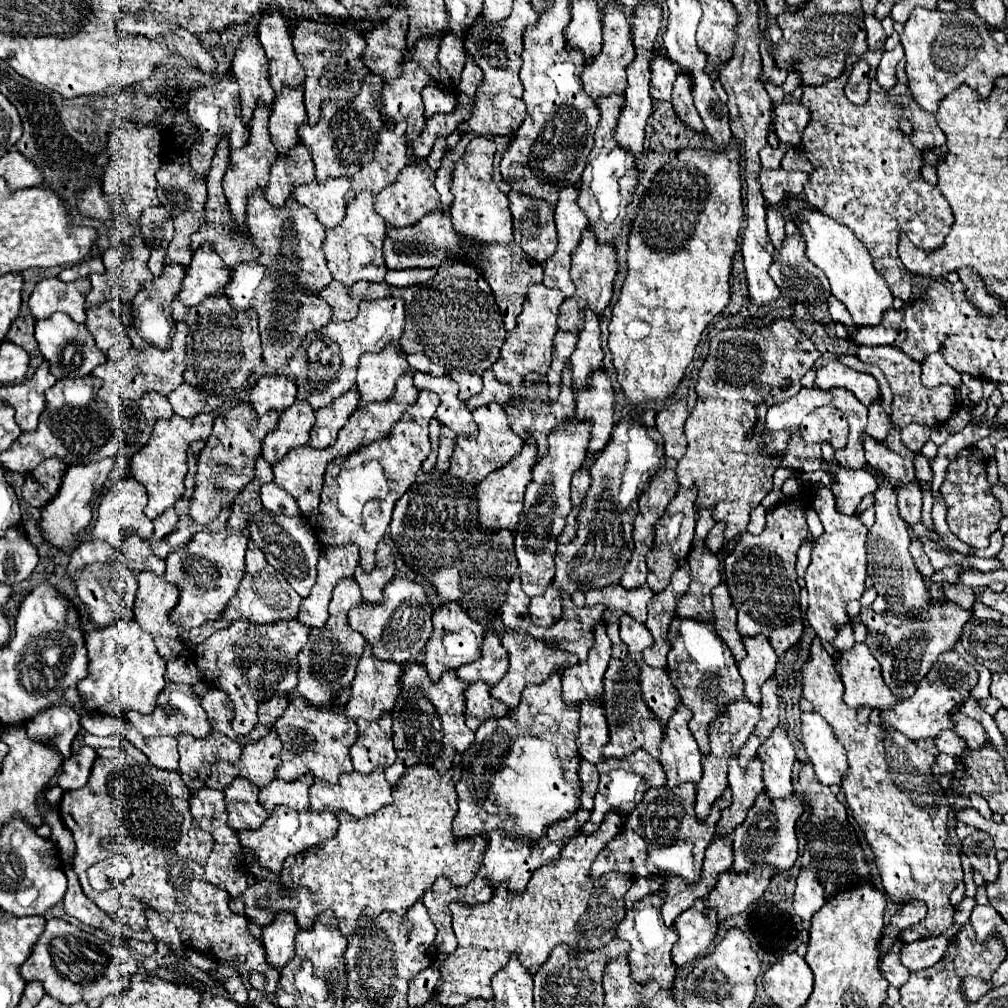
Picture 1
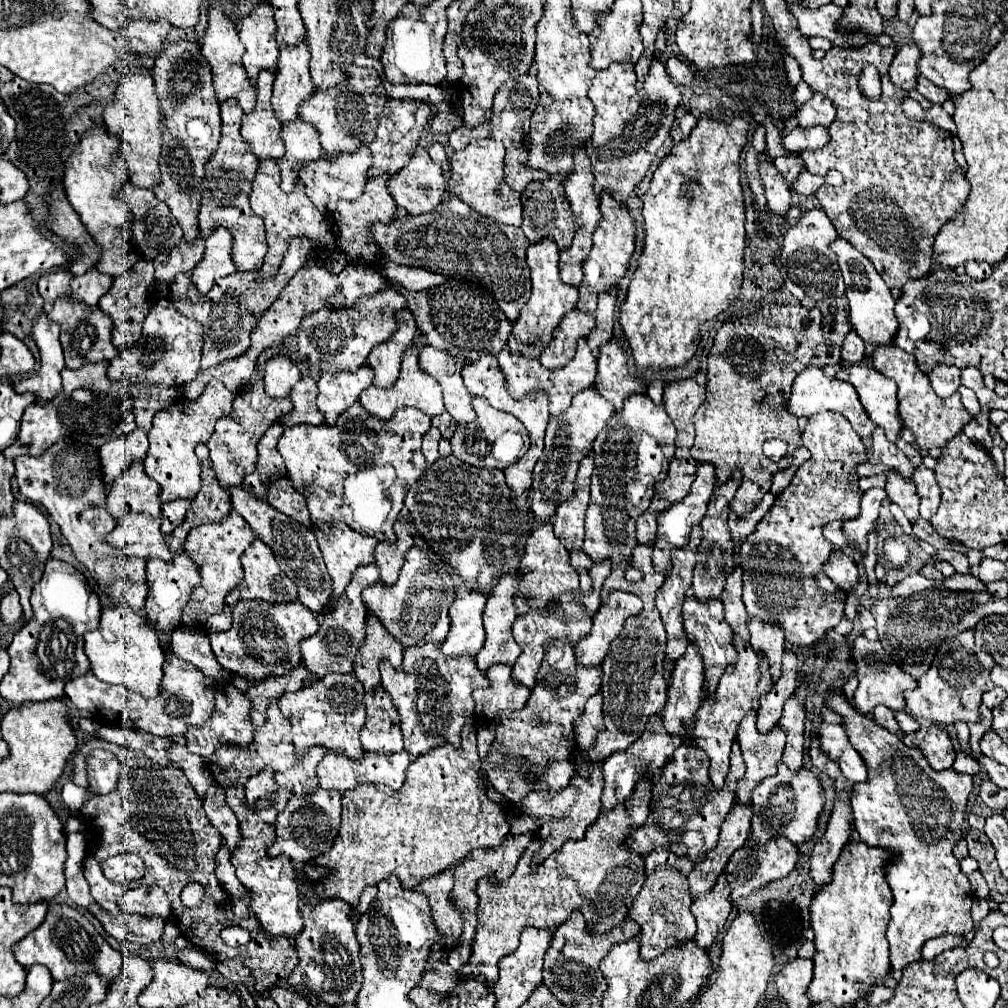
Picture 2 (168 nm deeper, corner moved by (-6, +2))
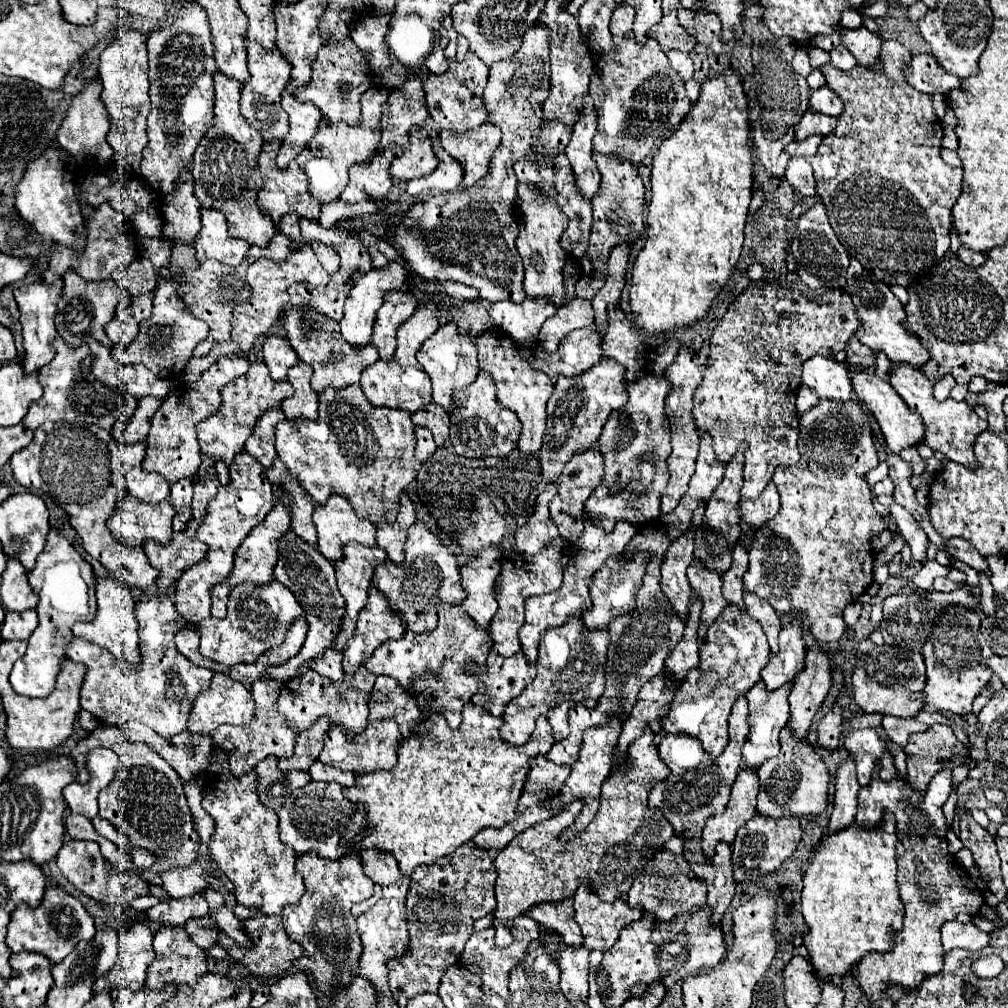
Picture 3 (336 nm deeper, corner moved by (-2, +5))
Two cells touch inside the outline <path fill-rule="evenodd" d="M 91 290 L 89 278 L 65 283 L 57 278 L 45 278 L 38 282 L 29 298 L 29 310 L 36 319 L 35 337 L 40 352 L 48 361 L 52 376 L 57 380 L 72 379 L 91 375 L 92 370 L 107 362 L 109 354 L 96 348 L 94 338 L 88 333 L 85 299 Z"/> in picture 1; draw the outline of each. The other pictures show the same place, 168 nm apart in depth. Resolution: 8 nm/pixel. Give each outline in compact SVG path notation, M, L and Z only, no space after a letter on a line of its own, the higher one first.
M45 278L38 282L29 298L29 310L36 320L45 320L56 312L67 314L77 324L87 320L85 299L91 290L89 278L65 283L57 278Z
M56 312L45 320L35 322L35 337L40 352L48 361L52 376L57 380L72 379L91 375L92 370L107 362L109 354L96 348L94 338L88 333L85 324L77 324L67 314Z

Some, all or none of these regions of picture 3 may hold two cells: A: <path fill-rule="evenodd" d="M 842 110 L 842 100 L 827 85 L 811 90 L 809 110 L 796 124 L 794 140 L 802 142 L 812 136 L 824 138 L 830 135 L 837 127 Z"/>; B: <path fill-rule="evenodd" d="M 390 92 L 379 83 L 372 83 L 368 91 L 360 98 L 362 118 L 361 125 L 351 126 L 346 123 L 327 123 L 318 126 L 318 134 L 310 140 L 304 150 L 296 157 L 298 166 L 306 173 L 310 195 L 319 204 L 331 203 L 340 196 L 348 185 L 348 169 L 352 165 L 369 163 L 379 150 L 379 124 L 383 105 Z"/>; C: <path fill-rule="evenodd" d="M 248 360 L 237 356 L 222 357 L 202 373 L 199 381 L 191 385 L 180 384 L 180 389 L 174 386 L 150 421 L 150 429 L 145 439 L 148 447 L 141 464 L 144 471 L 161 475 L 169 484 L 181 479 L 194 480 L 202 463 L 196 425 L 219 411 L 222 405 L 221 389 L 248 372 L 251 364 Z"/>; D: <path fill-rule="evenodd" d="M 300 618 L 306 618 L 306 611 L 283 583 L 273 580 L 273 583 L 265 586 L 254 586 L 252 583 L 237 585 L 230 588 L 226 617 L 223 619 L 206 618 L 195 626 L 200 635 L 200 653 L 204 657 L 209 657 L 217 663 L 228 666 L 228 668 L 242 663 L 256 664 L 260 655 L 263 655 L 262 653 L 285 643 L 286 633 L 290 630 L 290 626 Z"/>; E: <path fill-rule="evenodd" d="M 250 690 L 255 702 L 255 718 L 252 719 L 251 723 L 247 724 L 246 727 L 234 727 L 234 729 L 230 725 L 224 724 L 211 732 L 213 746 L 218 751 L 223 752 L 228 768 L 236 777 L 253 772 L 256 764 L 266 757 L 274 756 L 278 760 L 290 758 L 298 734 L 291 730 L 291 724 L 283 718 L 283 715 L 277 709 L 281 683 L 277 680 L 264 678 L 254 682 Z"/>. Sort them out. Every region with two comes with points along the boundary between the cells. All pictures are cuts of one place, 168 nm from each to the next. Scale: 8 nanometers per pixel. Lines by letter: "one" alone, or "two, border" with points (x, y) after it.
A: two, border (809, 110), (816, 110), (819, 113), (836, 118)
B: one
C: one
D: one
E: one

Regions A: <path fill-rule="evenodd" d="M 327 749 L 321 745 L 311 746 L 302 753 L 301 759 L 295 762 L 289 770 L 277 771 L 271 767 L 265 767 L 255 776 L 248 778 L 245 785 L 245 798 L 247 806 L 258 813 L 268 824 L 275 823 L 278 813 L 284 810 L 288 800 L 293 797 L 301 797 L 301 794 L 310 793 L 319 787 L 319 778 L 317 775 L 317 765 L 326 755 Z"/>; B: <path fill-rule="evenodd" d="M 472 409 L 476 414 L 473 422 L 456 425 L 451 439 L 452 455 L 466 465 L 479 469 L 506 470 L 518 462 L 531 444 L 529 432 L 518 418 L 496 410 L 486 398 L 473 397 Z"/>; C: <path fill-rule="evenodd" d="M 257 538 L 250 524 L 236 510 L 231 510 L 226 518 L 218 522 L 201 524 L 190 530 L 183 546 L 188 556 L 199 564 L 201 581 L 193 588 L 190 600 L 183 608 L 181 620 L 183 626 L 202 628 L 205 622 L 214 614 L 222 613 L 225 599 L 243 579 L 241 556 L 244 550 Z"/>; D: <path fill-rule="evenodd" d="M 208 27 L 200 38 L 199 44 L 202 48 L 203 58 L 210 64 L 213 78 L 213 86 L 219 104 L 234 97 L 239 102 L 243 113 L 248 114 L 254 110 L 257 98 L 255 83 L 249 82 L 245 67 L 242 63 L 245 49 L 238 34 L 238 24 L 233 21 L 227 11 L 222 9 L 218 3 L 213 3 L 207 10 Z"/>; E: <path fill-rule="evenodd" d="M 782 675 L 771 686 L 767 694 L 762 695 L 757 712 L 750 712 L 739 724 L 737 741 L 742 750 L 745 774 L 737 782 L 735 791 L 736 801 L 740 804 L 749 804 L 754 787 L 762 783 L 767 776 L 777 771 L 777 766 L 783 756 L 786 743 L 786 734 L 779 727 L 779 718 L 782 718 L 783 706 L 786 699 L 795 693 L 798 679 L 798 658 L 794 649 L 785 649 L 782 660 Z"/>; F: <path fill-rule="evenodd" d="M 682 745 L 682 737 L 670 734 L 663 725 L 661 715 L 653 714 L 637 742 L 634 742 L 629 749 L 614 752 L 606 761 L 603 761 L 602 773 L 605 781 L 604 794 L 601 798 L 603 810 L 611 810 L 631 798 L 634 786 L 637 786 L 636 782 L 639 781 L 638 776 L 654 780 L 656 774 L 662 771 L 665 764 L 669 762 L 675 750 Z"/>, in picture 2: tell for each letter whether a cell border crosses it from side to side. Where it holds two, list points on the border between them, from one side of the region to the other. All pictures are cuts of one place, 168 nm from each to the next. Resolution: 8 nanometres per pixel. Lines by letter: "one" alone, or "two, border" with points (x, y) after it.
A: two, border (276, 772), (274, 780), (288, 788), (293, 796)
B: one
C: one
D: one
E: two, border (756, 712), (756, 726), (760, 732), (765, 733), (775, 725), (778, 725)
F: one

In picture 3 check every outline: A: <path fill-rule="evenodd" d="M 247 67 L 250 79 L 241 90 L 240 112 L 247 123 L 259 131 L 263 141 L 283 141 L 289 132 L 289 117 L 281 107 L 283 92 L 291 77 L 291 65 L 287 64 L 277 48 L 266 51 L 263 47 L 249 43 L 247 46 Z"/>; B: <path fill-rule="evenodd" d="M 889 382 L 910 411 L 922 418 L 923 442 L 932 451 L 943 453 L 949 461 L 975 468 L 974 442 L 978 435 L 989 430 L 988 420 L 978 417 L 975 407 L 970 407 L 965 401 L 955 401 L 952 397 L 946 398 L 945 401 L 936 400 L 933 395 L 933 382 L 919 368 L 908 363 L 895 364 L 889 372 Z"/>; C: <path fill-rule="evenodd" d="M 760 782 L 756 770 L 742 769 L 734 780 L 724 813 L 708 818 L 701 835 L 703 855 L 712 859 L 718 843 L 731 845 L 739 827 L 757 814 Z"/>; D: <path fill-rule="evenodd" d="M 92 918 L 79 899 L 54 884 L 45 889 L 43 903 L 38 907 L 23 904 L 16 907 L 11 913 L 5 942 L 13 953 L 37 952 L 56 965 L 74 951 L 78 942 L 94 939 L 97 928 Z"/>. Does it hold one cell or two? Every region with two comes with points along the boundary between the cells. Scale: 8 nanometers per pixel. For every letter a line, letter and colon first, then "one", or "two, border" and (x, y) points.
A: one
B: one
C: one
D: one

